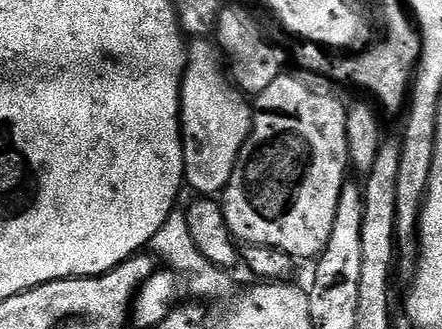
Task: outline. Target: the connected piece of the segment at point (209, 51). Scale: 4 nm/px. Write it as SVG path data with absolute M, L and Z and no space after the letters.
M196 40L187 47L188 66L184 70L184 83L180 86L180 133L184 140L184 180L190 187L196 189L195 193L200 196L216 196L223 192L230 184L230 176L236 167L238 156L242 152L242 148L246 144L246 140L252 131L253 107L250 105L249 99L245 97L241 91L237 90L231 77L226 73L225 63L222 61L221 51L218 49L217 43L212 40Z

